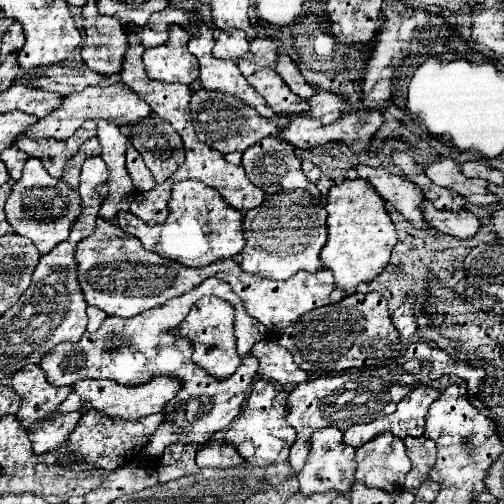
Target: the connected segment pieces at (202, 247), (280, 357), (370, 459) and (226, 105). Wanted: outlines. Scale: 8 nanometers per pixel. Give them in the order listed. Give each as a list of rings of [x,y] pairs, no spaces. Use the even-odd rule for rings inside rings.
[[[197,180],[178,182],[173,185],[168,206],[169,215],[163,224],[149,227],[137,216],[131,216],[129,210],[119,212],[117,224],[123,230],[127,230],[127,234],[139,238],[145,250],[155,252],[159,256],[167,256],[169,260],[175,260],[189,268],[205,268],[207,264],[213,264],[215,260],[221,258],[237,258],[237,254],[243,250],[245,246],[245,238],[241,232],[243,214],[223,204],[217,190]],[[201,192],[205,192],[205,216]]]
[[[267,338],[267,342],[257,342],[251,350],[251,356],[259,360],[257,376],[263,380],[273,380],[281,386],[295,386],[311,380],[309,372],[301,370],[287,348],[279,344],[277,338]]]
[[[383,432],[357,448],[355,478],[365,486],[397,492],[403,488],[409,468],[411,460],[405,452],[403,440],[391,436],[391,432]]]
[[[201,88],[191,96],[191,122],[195,126],[197,136],[221,154],[229,154],[235,150],[243,152],[259,138],[275,134],[279,132],[279,128],[283,128],[283,124],[275,124],[275,120],[263,120],[263,116],[259,116],[255,108],[239,104],[235,96],[223,96],[221,92],[209,92],[207,88]]]

